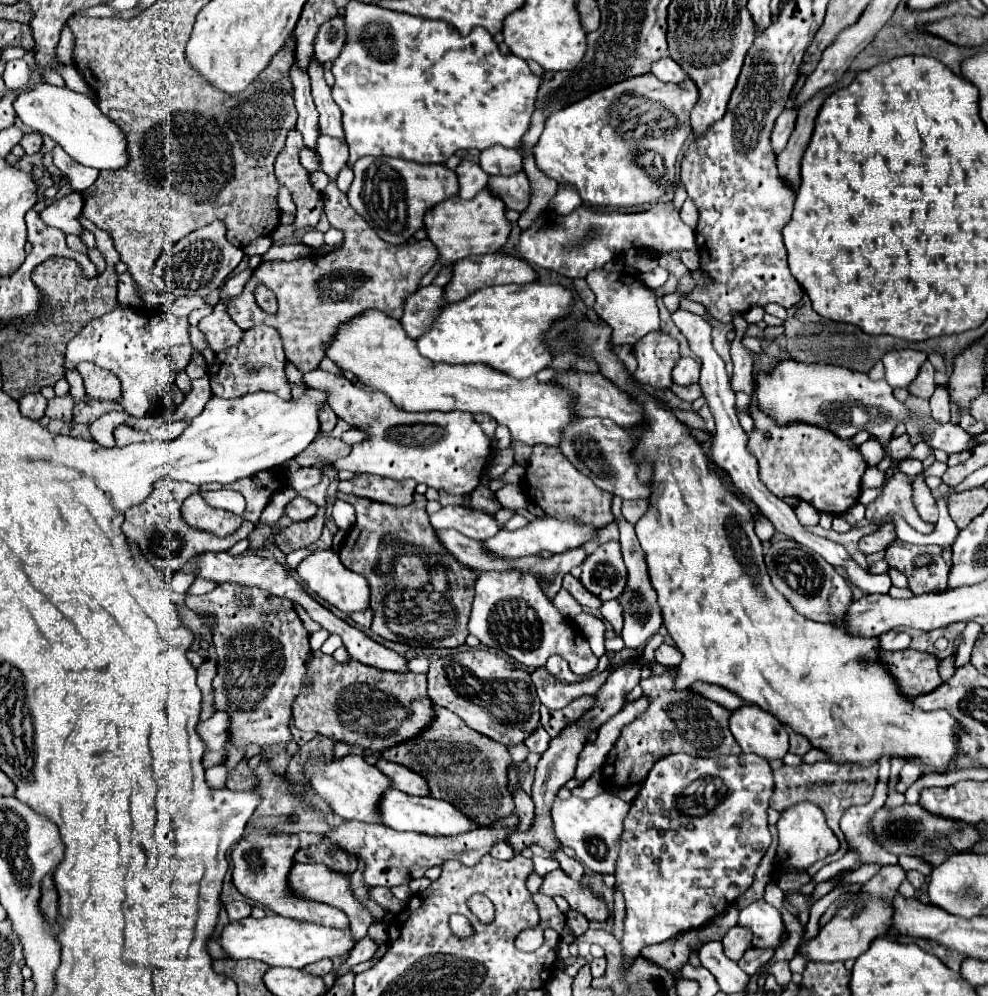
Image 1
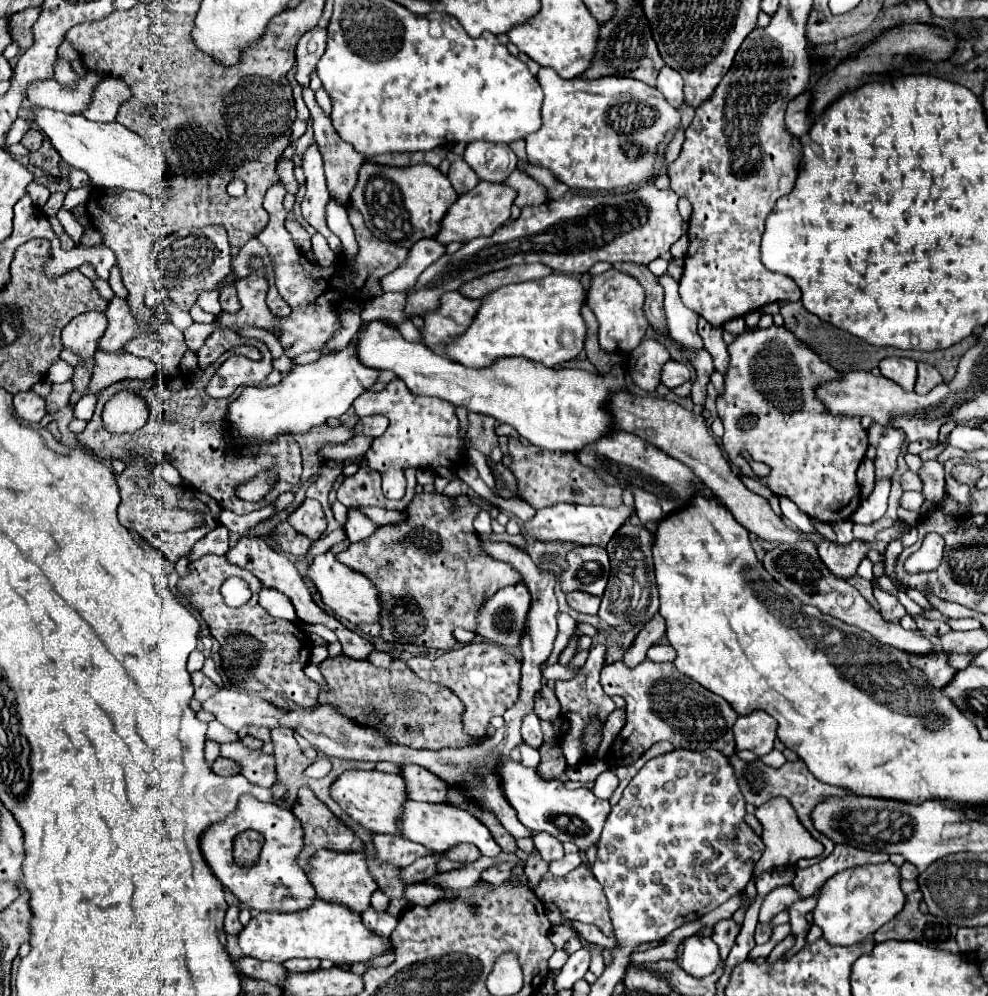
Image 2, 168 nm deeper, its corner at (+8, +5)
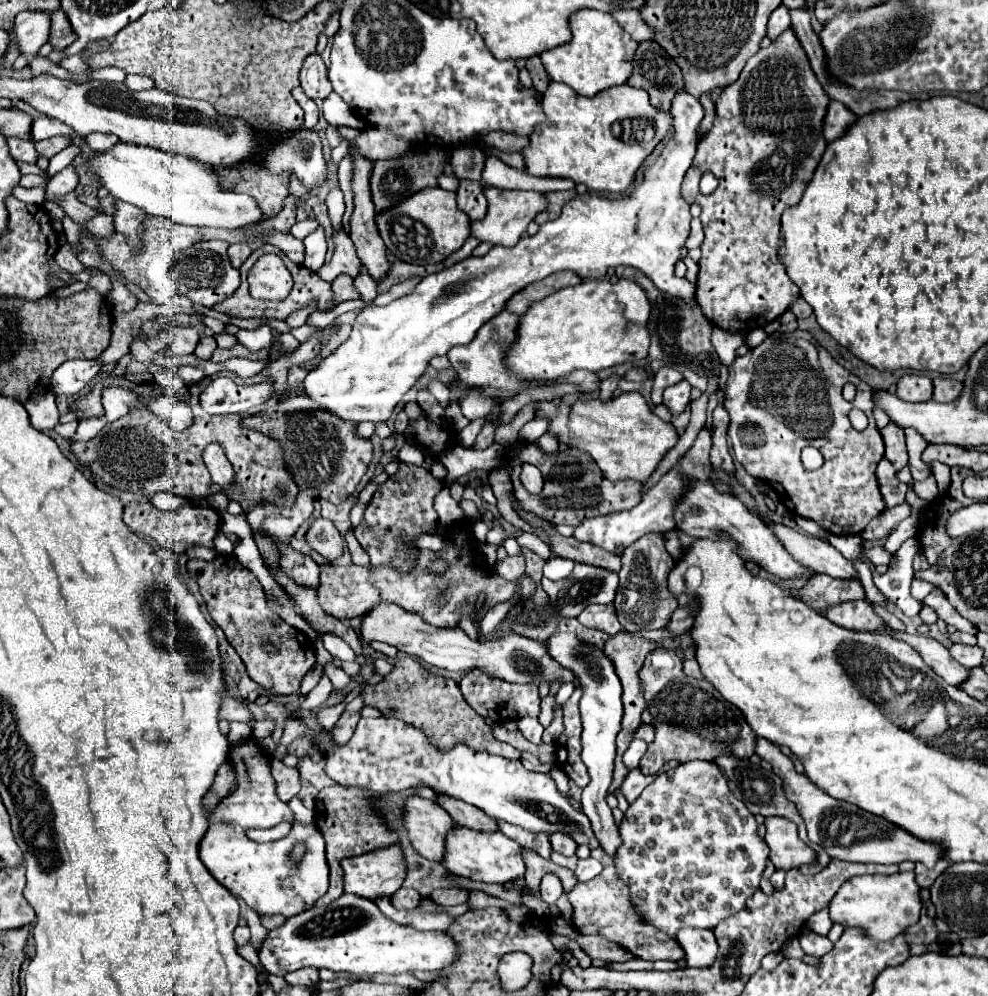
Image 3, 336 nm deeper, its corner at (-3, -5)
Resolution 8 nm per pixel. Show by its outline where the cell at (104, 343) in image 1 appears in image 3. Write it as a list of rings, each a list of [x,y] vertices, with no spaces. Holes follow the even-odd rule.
[[[104,416],[102,418],[92,418],[92,420],[82,420],[78,424],[76,434],[68,442],[72,444],[72,442],[78,442],[78,440],[92,440],[102,430],[104,424],[106,424],[106,418]]]

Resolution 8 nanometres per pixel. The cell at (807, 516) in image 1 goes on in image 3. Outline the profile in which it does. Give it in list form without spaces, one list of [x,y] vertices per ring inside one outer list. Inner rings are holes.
[[[880,546],[866,550],[866,554],[868,554],[868,558],[872,558],[874,564],[890,564],[890,558],[892,558],[892,554],[886,552],[886,550],[880,548]]]

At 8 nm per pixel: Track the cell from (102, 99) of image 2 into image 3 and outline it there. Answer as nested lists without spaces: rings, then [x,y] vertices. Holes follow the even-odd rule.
[[[88,136],[86,142],[94,152],[104,152],[104,150],[110,150],[112,146],[116,146],[118,138],[116,136]]]

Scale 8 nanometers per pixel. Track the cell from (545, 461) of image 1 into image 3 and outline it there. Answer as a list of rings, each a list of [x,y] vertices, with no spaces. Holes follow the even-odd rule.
[[[532,442],[532,444],[524,444],[524,448],[514,458],[508,458],[508,466],[512,468],[510,478],[514,484],[514,498],[518,500],[520,508],[524,512],[532,512],[538,518],[554,522],[554,524],[578,526],[584,520],[584,516],[594,518],[600,514],[630,510],[642,498],[640,482],[632,482],[632,480],[610,482],[602,474],[590,472],[600,468],[596,466],[596,462],[592,462],[592,458],[586,452],[580,452],[580,450],[544,452],[538,444]],[[520,464],[534,464],[540,468],[544,478],[544,488],[538,496],[530,496],[530,492],[526,492],[526,488],[520,484]]]

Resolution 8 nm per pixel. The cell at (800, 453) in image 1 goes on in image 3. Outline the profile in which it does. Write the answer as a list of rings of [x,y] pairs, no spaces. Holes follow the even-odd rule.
[[[796,328],[796,330],[792,330],[792,332],[774,332],[774,334],[768,336],[760,346],[750,348],[748,354],[736,358],[736,360],[732,362],[732,366],[730,366],[730,374],[728,374],[726,388],[724,388],[724,408],[726,408],[728,414],[730,414],[728,436],[730,436],[730,440],[732,440],[734,458],[744,466],[744,470],[746,470],[750,476],[762,480],[762,482],[768,484],[772,490],[776,490],[776,494],[780,496],[780,500],[784,502],[784,506],[786,506],[790,512],[794,512],[794,514],[798,514],[798,516],[802,516],[802,518],[808,518],[808,520],[818,522],[818,524],[820,524],[824,530],[828,530],[830,534],[860,534],[872,518],[876,518],[878,514],[884,512],[886,502],[884,502],[884,498],[882,498],[882,494],[880,494],[880,488],[878,488],[878,482],[876,482],[876,476],[874,476],[876,464],[878,464],[878,462],[882,460],[882,456],[884,456],[884,440],[882,440],[882,436],[880,436],[880,432],[878,432],[878,428],[876,428],[876,424],[874,424],[874,418],[872,418],[872,394],[870,394],[870,386],[864,384],[864,382],[862,382],[860,378],[856,378],[854,374],[850,374],[846,368],[842,368],[842,366],[814,340],[814,336],[812,336],[810,332],[804,332],[804,330],[800,330],[800,328]],[[846,382],[850,382],[850,384],[856,386],[856,398],[854,398],[854,402],[846,402],[846,400],[842,398],[842,386],[844,386]],[[854,406],[860,408],[860,410],[868,416],[868,428],[862,430],[862,432],[854,430],[852,424],[850,424],[850,418],[848,418],[848,412],[850,412]],[[804,446],[814,446],[814,448],[818,448],[818,450],[822,452],[822,456],[824,456],[822,468],[818,468],[818,470],[806,470],[806,468],[802,466],[802,462],[800,462],[800,452],[802,452]]]

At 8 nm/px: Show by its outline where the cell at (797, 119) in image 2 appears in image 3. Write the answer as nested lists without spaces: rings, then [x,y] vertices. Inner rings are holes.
[[[830,102],[828,106],[828,114],[824,120],[824,138],[828,142],[838,140],[840,136],[846,134],[846,130],[858,120],[858,116],[854,112],[850,112],[842,102]]]

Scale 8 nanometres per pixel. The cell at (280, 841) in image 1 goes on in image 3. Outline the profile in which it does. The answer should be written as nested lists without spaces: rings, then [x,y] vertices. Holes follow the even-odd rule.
[[[254,738],[232,744],[228,762],[236,772],[236,790],[230,792],[210,814],[208,830],[198,846],[200,860],[222,886],[226,886],[234,896],[240,896],[258,914],[282,914],[290,918],[312,908],[328,890],[326,844],[318,826],[314,822],[298,822],[288,804],[280,802],[270,774],[270,756]],[[280,822],[292,824],[288,836],[280,840],[258,844],[246,836],[248,828],[272,828]],[[296,844],[306,846],[300,860],[290,858]]]

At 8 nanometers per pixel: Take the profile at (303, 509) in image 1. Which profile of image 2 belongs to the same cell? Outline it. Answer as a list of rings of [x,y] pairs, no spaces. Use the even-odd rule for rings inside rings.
[[[305,498],[305,502],[295,512],[291,512],[287,522],[297,532],[307,534],[311,540],[317,540],[323,534],[325,526],[327,526],[321,504],[317,500],[311,500],[311,498]]]

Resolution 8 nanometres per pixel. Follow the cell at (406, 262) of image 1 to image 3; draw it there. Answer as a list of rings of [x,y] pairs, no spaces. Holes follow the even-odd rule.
[[[264,254],[248,274],[252,298],[274,300],[274,276],[286,276],[286,266],[280,256]]]

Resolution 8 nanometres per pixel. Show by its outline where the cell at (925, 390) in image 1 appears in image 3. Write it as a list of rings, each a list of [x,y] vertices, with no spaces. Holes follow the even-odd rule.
[[[936,378],[934,380],[934,400],[936,402],[954,402],[962,392],[962,382],[954,378]]]

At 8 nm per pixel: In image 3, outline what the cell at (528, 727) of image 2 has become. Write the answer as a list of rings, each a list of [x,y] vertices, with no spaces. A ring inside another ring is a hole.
[[[530,716],[520,718],[520,720],[518,720],[518,730],[520,730],[530,742],[542,744],[542,732],[544,732],[544,728],[540,726],[538,718],[530,718]]]

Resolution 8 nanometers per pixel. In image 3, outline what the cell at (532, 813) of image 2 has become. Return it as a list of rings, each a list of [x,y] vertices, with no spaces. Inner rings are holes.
[[[360,718],[354,736],[344,746],[332,746],[332,758],[326,758],[324,772],[336,784],[364,786],[374,792],[402,792],[428,786],[436,794],[472,804],[496,820],[532,832],[566,832],[576,844],[600,846],[592,834],[588,816],[572,808],[558,792],[550,774],[526,772],[520,760],[476,752],[466,744],[456,744],[448,752],[438,750],[422,730],[398,718]]]

